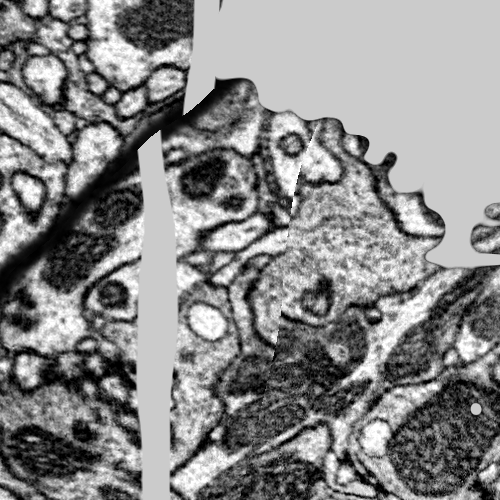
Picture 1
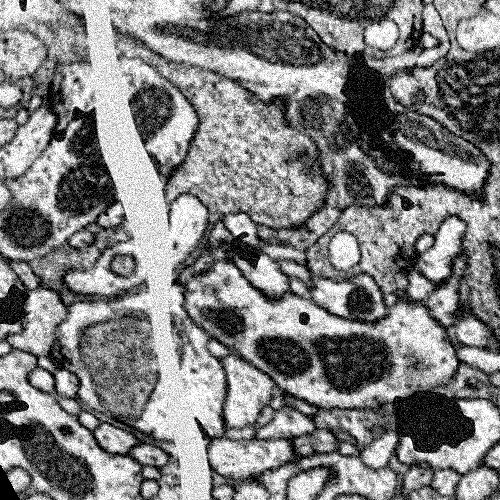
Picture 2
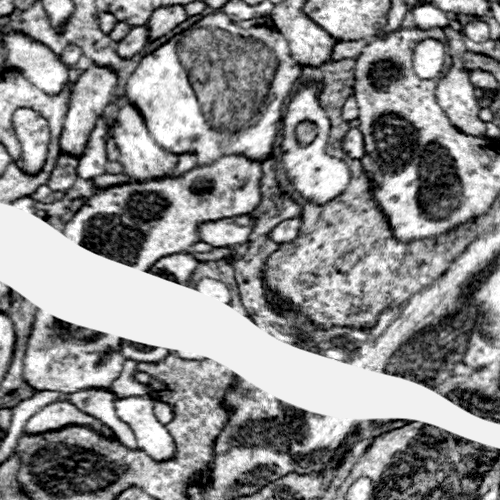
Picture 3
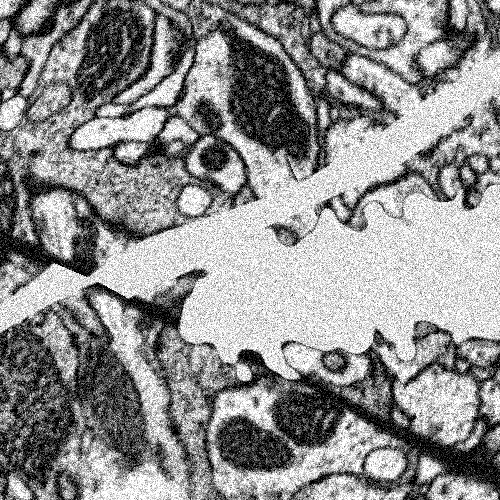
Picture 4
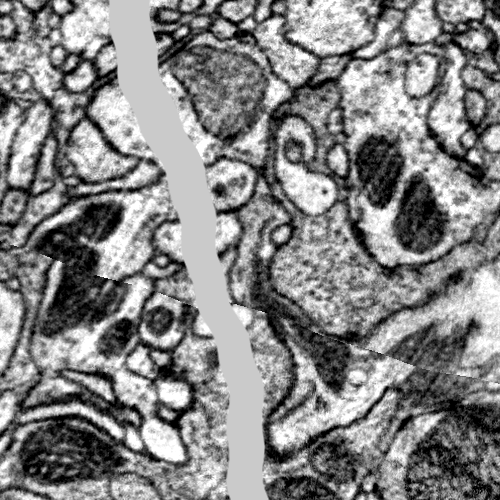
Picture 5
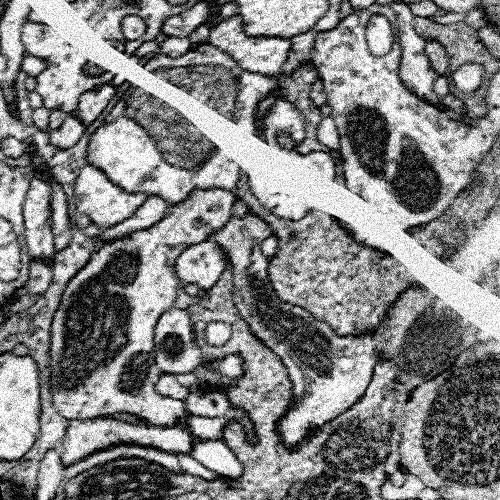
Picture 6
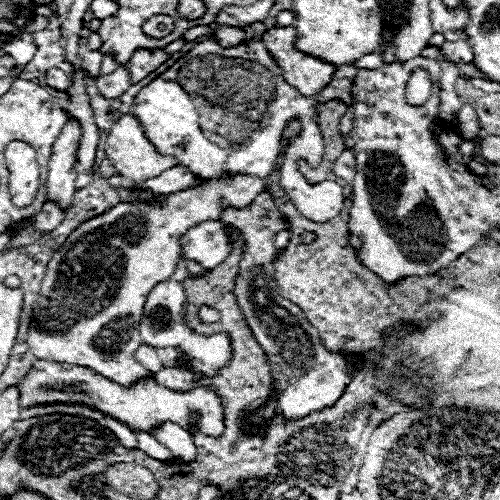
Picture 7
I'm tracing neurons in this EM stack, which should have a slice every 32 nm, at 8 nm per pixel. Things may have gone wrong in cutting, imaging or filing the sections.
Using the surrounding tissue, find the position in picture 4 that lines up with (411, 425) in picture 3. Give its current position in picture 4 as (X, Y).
(74, 383)

